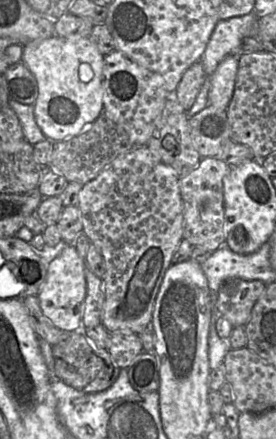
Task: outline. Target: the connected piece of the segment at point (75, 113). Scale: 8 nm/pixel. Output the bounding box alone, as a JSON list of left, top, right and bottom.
[22,36,104,141]

